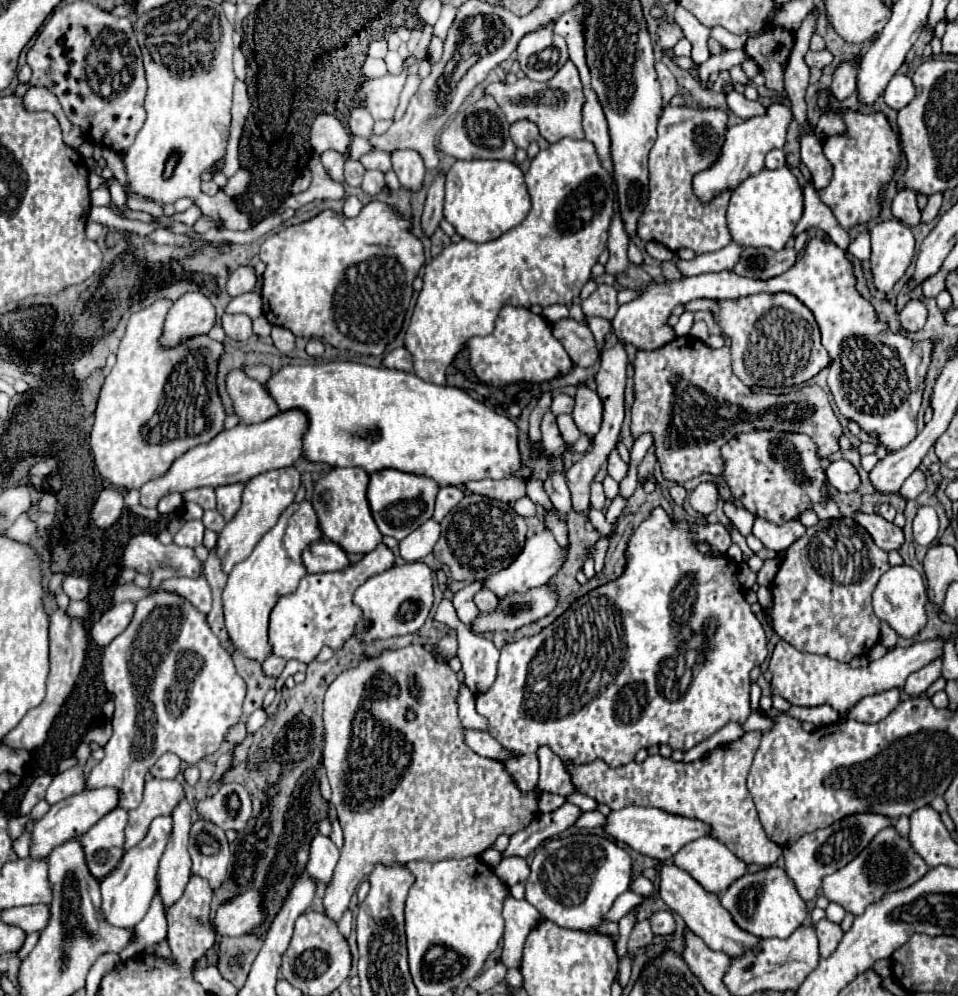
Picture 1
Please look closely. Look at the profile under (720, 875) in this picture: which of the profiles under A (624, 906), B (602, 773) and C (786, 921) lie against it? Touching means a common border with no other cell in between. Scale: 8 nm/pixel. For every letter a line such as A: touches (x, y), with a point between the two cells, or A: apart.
A: apart
B: touches (730, 850)
C: touches (733, 882)

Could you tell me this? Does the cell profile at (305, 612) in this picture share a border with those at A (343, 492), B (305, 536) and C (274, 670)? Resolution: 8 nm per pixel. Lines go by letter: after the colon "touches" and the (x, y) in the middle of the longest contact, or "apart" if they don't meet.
A: touches (372, 550)
B: touches (272, 609)
C: touches (280, 656)

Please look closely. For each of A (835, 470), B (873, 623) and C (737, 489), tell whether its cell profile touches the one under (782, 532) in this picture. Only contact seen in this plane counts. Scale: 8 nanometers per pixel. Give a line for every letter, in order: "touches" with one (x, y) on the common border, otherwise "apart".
A: apart
B: touches (794, 542)
C: touches (776, 522)

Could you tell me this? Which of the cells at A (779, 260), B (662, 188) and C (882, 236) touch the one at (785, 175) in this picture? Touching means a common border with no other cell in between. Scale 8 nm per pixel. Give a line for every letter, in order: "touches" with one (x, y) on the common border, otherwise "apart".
A: touches (765, 246)
B: touches (726, 218)
C: apart

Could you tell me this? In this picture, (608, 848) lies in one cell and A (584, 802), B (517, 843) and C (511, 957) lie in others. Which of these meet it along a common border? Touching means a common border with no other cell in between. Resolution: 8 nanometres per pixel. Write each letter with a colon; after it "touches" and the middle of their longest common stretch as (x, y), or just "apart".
A: apart
B: touches (547, 840)
C: touches (533, 906)

